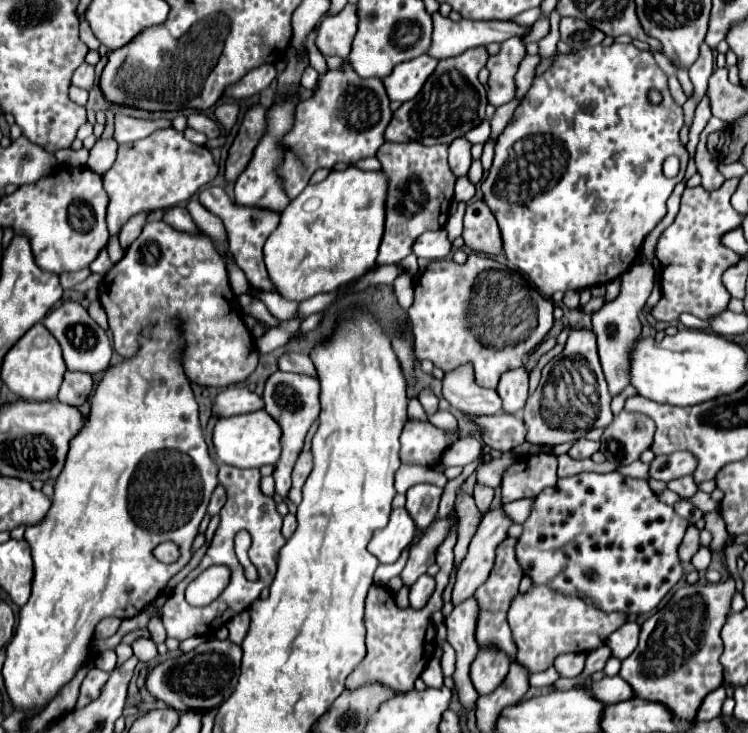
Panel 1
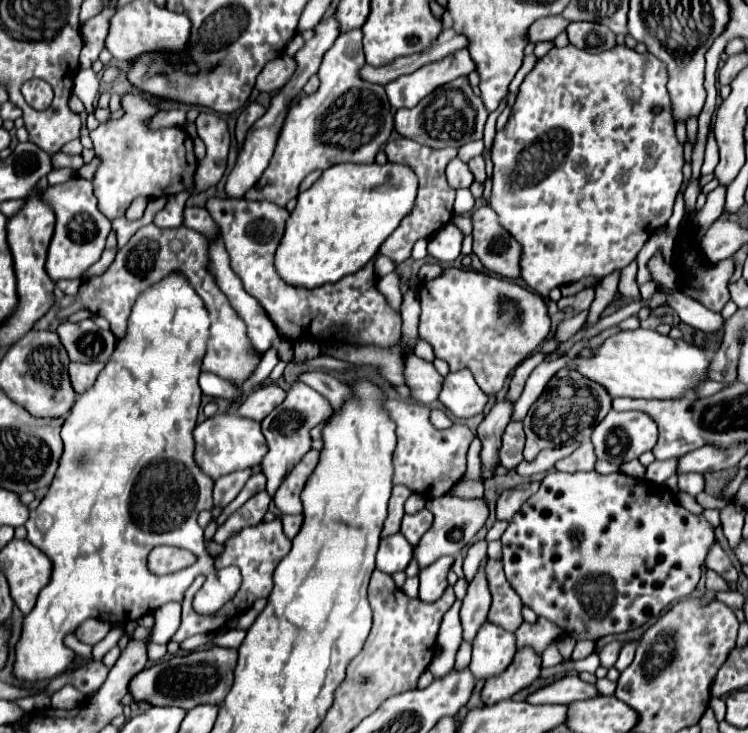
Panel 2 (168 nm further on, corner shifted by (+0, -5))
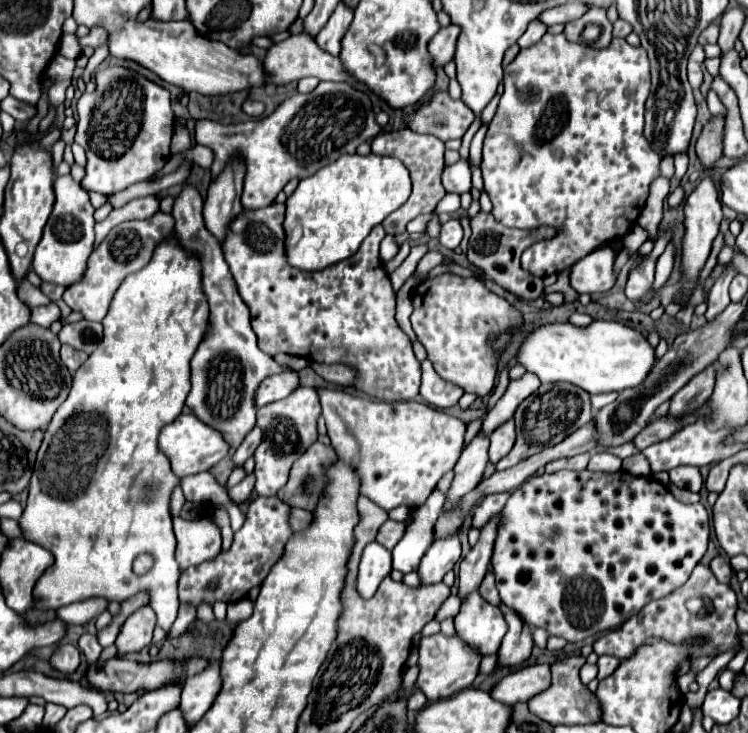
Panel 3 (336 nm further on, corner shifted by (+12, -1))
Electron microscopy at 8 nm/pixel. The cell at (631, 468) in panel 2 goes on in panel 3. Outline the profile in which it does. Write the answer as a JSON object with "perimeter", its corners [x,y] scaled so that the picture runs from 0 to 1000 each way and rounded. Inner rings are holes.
{"perimeter":[[[848,619],[832,630],[832,641],[842,644],[845,649],[869,649],[866,628],[858,619]]]}

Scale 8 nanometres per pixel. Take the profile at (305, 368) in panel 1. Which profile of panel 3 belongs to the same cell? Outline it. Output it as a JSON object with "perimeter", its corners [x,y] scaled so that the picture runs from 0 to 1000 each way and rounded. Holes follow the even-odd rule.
{"perimeter":[[[422,529],[430,551],[444,611],[476,636],[484,663],[481,674],[505,690],[524,696],[535,688],[564,690],[586,655],[602,644],[618,617],[623,578],[602,565],[580,559],[567,548],[511,548],[473,540],[449,529]]]}

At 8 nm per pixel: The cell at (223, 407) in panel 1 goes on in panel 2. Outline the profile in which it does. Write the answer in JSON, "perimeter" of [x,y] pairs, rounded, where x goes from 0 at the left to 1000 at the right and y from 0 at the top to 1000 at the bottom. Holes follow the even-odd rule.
{"perimeter":[[[358,524],[350,527],[345,532],[340,532],[326,551],[318,557],[318,565],[334,573],[353,573],[358,568],[358,562],[364,562],[372,551],[377,551],[382,543],[382,532],[377,532],[372,524]]]}

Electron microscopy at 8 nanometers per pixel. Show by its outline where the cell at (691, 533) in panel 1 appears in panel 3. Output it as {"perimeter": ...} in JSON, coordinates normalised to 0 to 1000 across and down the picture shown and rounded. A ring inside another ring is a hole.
{"perimeter":[[[960,756],[957,761],[952,761],[949,775],[952,775],[955,786],[960,789],[960,794],[968,794],[968,797],[976,794],[976,789],[979,789],[979,772],[973,769],[971,759],[963,759],[963,756]]]}

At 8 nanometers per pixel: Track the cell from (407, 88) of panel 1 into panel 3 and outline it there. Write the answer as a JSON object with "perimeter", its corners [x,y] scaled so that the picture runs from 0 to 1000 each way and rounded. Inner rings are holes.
{"perimeter":[[[602,33],[599,38],[591,38],[578,57],[572,60],[572,71],[578,79],[578,93],[594,93],[604,79],[607,79],[607,68],[610,68],[610,52],[615,46],[615,38]]]}

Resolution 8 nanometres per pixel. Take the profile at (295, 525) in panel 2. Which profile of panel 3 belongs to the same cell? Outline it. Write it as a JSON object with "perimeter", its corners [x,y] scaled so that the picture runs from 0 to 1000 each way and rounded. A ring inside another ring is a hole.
{"perimeter":[[[393,693],[390,701],[388,701],[388,707],[385,707],[385,715],[390,718],[393,726],[401,726],[401,723],[406,723],[414,715],[414,709],[417,709],[417,701],[414,698],[401,696],[401,693]]]}

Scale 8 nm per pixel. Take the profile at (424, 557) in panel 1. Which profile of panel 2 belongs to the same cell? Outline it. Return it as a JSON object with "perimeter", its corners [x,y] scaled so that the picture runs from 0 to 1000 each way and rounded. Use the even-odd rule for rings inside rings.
{"perimeter":[[[591,677],[583,682],[572,682],[570,693],[578,696],[580,701],[580,712],[575,718],[575,723],[567,729],[567,734],[561,737],[561,742],[553,748],[553,759],[564,772],[572,772],[575,767],[583,767],[591,759],[599,756],[612,756],[618,753],[628,737],[636,731],[636,726],[647,718],[650,707],[652,707],[652,685],[650,679],[634,679],[634,682],[620,682],[620,679],[610,679],[610,677]]]}

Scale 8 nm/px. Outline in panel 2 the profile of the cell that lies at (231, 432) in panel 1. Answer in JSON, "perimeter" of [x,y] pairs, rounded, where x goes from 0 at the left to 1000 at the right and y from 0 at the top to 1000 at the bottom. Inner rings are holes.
{"perimeter":[[[289,565],[283,570],[275,570],[259,584],[257,595],[259,595],[259,630],[283,655],[316,641],[337,638],[358,617],[353,592],[348,589],[348,578],[318,565]]]}

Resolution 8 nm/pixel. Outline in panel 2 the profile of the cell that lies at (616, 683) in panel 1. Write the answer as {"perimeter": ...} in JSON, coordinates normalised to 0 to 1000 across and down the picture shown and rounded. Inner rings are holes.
{"perimeter":[[[757,920],[754,925],[711,944],[703,958],[706,960],[757,960],[775,952],[791,952],[799,941],[794,933],[778,930],[770,920]]]}

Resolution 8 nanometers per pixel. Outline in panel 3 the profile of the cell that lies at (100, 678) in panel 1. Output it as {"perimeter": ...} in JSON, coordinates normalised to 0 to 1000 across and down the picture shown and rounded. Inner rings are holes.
{"perimeter":[[[112,865],[104,876],[107,881],[112,881],[112,895],[115,895],[115,903],[118,909],[126,909],[131,903],[131,895],[136,889],[136,881],[131,879],[131,870],[123,868],[123,865]]]}

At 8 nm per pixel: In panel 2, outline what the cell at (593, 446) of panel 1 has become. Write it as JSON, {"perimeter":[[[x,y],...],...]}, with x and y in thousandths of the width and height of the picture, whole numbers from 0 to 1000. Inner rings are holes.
{"perimeter":[[[778,603],[759,625],[743,630],[743,641],[751,644],[773,644],[773,641],[794,641],[797,633],[797,619],[791,603]]]}

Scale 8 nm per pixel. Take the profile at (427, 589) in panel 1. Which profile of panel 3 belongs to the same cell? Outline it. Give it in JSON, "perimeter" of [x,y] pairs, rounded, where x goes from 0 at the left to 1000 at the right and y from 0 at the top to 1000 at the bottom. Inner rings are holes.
{"perimeter":[[[599,731],[583,737],[559,772],[559,786],[564,797],[586,797],[591,786],[607,775],[615,761],[615,737],[612,731]]]}

